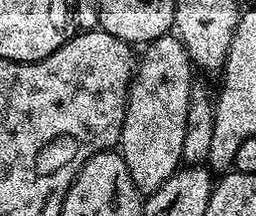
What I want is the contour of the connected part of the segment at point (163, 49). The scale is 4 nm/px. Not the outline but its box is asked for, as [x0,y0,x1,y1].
[118,33,194,197]

